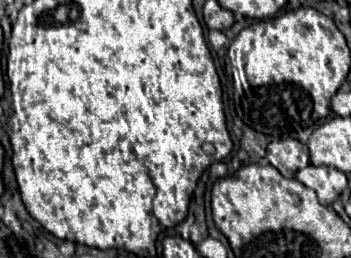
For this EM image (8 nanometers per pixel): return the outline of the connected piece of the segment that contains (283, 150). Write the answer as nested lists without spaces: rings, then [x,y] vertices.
[[[282,139],[268,145],[266,159],[274,165],[284,177],[294,177],[296,171],[310,165],[308,147],[298,139]]]

